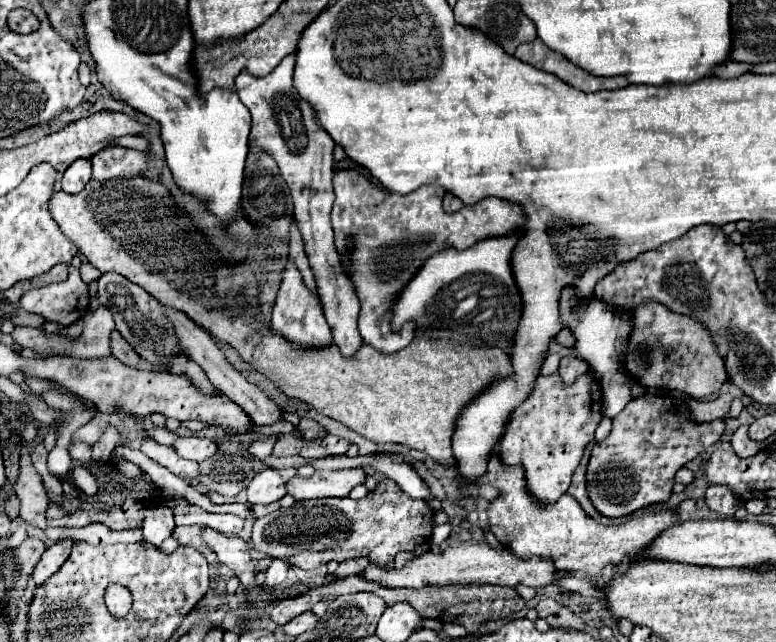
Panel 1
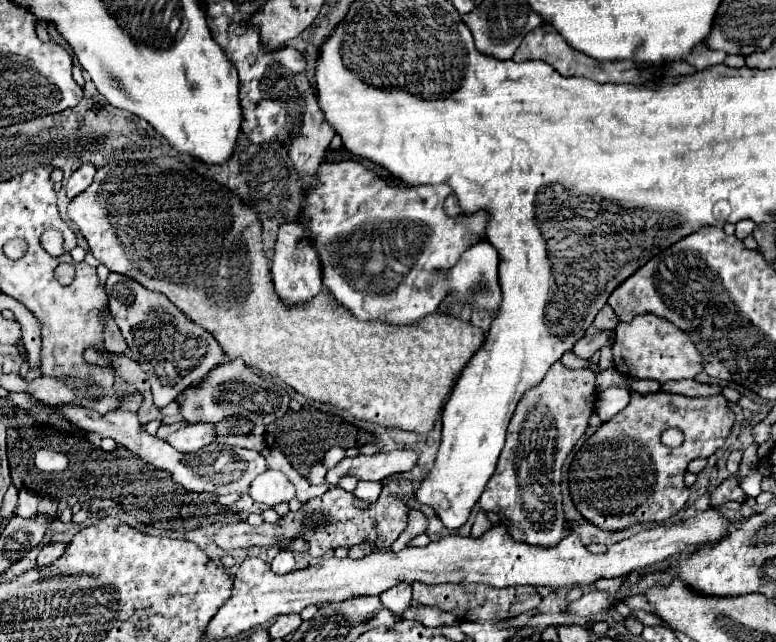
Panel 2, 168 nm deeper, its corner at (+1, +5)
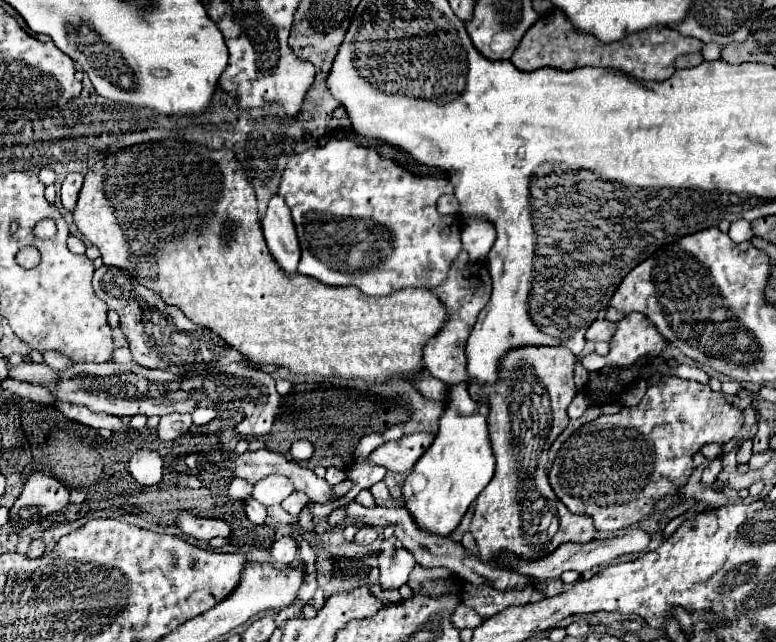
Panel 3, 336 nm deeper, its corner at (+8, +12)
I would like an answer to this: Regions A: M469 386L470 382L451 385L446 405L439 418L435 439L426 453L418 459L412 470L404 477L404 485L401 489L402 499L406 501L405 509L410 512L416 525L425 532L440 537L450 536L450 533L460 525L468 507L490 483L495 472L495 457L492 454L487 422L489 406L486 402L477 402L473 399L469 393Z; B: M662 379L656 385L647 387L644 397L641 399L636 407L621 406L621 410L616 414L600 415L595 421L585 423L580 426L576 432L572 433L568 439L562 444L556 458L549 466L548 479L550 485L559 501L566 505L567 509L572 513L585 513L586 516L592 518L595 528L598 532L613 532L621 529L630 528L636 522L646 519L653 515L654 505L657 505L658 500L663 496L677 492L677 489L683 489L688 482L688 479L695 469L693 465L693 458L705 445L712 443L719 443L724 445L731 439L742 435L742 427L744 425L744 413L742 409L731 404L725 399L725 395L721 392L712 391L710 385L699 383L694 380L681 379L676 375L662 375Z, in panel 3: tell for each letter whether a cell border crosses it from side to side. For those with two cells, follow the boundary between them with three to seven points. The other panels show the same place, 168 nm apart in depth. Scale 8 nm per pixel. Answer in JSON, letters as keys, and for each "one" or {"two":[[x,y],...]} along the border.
{"A":"one","B":"one"}

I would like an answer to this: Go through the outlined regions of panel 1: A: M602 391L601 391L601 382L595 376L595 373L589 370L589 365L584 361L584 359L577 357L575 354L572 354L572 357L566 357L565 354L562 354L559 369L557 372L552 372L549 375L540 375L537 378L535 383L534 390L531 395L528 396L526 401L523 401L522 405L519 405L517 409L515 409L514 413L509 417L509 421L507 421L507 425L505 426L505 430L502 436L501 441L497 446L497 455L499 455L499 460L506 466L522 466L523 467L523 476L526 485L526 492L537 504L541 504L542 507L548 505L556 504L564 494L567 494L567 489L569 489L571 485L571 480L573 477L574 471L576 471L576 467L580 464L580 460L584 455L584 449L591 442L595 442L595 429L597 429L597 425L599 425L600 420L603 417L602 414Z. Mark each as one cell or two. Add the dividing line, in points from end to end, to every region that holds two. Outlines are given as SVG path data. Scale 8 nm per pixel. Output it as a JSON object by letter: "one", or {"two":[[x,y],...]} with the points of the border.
{"A":{"two":[[589,370],[580,374],[569,384],[559,376],[557,371]]}}

